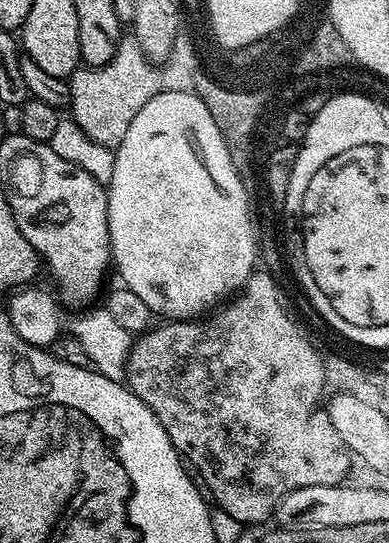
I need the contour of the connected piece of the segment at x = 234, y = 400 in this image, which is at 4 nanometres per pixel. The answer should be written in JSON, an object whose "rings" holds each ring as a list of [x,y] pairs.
{"rings":[[[255,271],[251,273],[237,296],[229,303],[223,304],[217,311],[211,312],[201,319],[167,320],[162,323],[159,329],[144,334],[139,341],[137,338],[131,344],[130,358],[126,360],[124,381],[129,389],[148,406],[152,415],[156,415],[156,419],[160,419],[164,431],[168,431],[168,439],[178,448],[179,454],[185,458],[189,468],[197,474],[200,481],[200,476],[202,476],[201,484],[212,501],[212,496],[214,496],[213,504],[228,515],[232,515],[232,519],[236,519],[243,527],[250,527],[250,525],[260,524],[261,521],[269,522],[274,516],[275,507],[288,491],[296,491],[300,487],[316,487],[317,485],[340,485],[347,480],[346,472],[350,469],[352,454],[340,439],[340,435],[336,435],[336,427],[332,427],[332,419],[324,408],[322,389],[327,388],[327,382],[323,358],[323,354],[318,354],[314,350],[313,343],[302,334],[301,327],[290,318],[290,313],[286,310],[285,303],[282,302],[282,293],[278,290],[273,275]]]}

